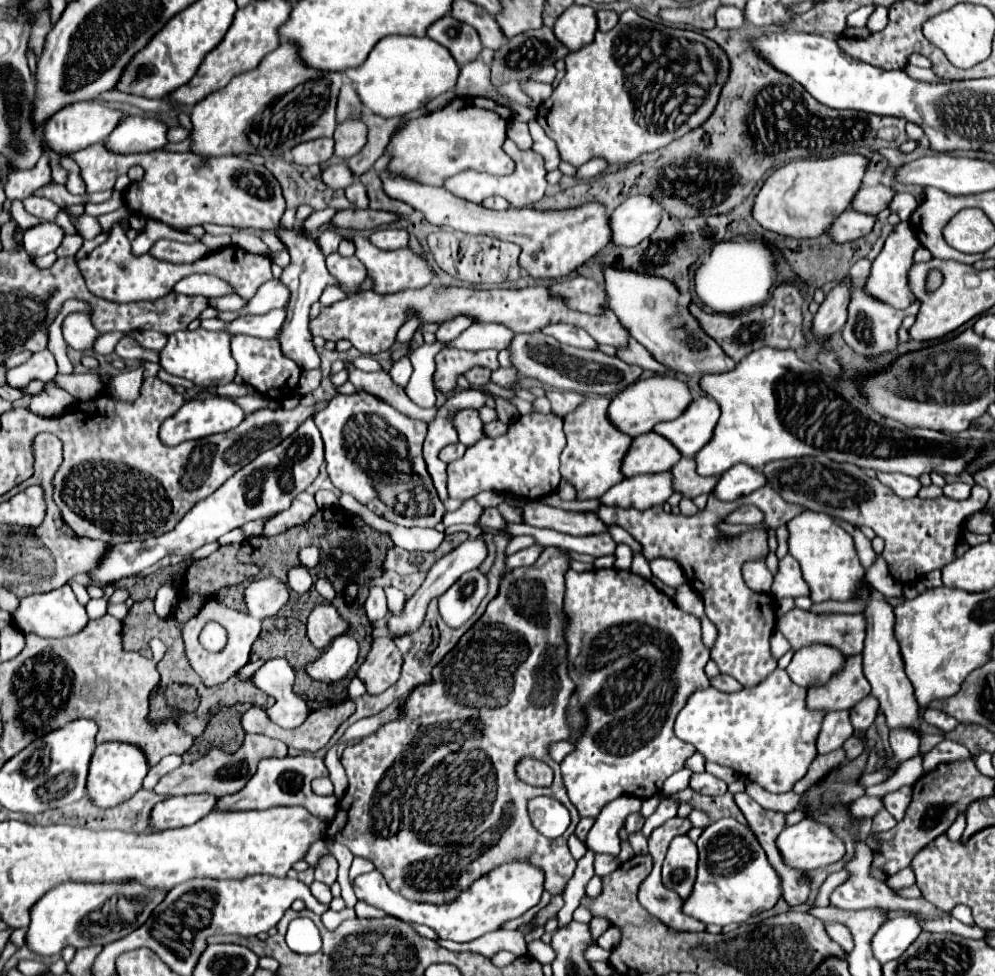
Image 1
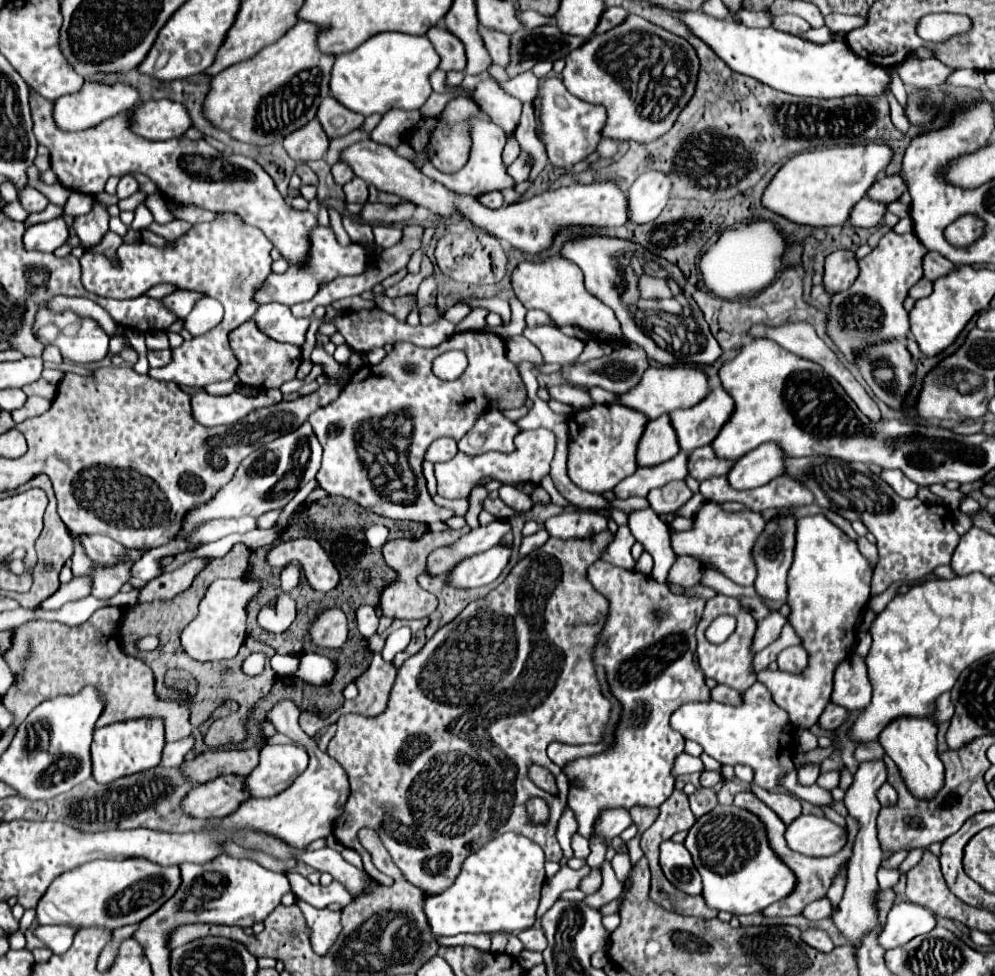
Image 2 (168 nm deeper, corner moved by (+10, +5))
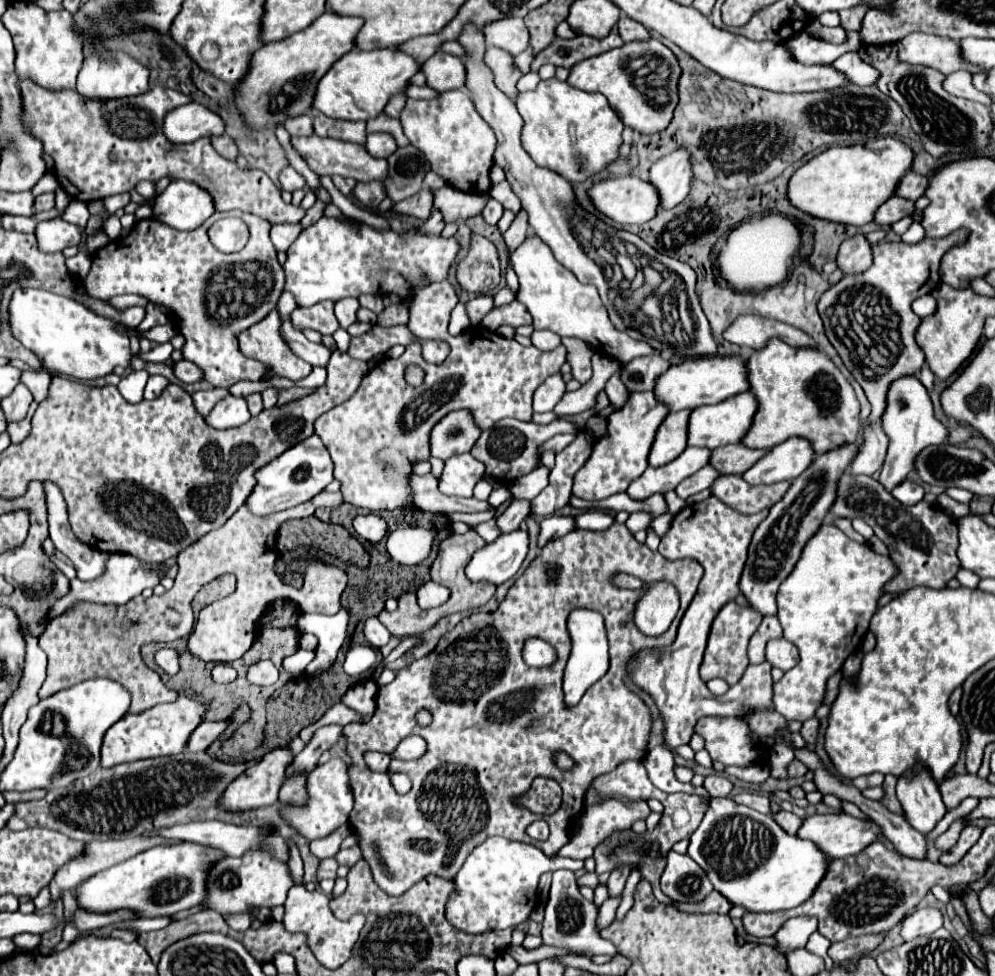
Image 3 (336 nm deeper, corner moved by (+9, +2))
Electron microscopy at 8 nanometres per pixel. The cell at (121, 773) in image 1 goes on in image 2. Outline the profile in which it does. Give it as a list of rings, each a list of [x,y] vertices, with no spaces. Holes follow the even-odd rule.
[[[141,717],[135,721],[121,721],[99,727],[93,737],[91,757],[93,757],[93,777],[97,783],[115,781],[121,775],[137,773],[141,769],[149,769],[161,761],[161,753],[165,747],[165,721],[161,717]]]

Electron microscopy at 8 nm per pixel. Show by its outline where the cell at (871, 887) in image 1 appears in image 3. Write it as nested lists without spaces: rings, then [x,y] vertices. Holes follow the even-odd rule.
[[[796,916],[790,918],[778,932],[776,932],[776,940],[778,940],[778,948],[782,952],[806,946],[808,938],[812,932],[818,930],[818,920],[814,920],[814,916]]]

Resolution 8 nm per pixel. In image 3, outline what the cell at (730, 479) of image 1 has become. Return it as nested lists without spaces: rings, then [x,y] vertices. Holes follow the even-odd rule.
[[[790,438],[774,448],[770,448],[762,460],[748,468],[742,478],[750,486],[776,484],[782,480],[798,478],[814,460],[814,452],[804,438]]]

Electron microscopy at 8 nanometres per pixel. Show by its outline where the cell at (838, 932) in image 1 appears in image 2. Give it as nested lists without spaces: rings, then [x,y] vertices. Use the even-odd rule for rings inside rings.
[[[809,929],[809,931],[803,931],[801,933],[801,939],[803,943],[807,943],[809,947],[821,951],[821,953],[829,953],[833,949],[833,943],[831,939],[827,937],[827,933],[823,933],[821,929]]]

